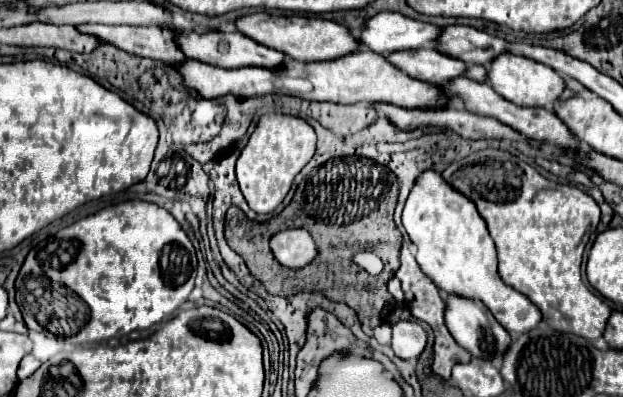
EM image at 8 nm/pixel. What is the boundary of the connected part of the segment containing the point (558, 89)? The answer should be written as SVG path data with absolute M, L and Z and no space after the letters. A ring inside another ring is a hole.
M509 52L499 54L499 58L495 58L491 62L491 68L487 70L487 80L491 82L491 86L497 94L501 94L503 98L507 98L509 102L519 104L519 106L545 106L545 108L549 108L565 88L563 78L555 70L551 70L549 66L535 62L531 58L525 58L525 56L509 54Z

